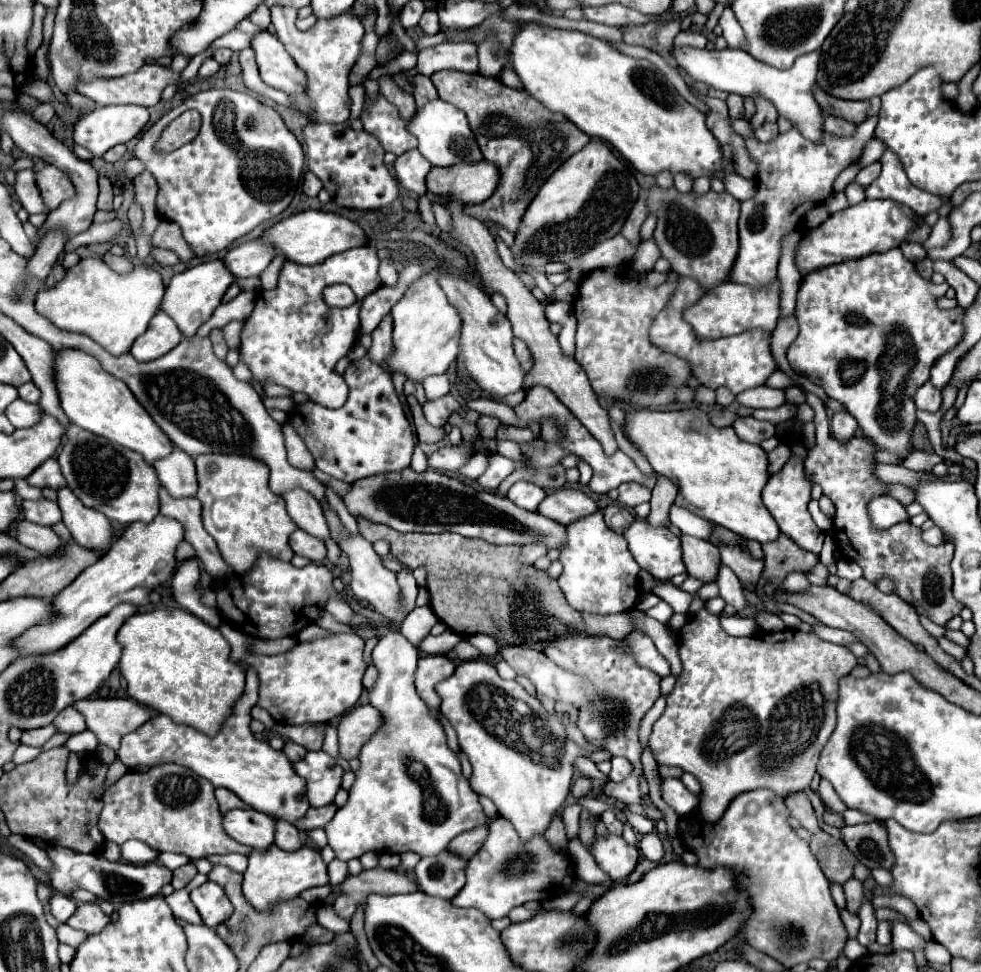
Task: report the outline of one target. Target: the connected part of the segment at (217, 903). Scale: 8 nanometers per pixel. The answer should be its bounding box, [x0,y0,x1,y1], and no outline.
[191,880,233,928]

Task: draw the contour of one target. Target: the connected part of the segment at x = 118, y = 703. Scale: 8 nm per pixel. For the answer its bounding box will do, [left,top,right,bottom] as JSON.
[73,698,155,752]

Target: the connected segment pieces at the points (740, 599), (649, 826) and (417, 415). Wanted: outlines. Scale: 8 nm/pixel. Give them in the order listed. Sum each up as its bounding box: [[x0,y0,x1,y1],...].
[[717,566,747,612],[617,802,655,835],[407,396,445,442]]

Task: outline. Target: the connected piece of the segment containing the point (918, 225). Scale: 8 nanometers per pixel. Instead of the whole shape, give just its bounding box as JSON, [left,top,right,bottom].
[797,200,931,276]

